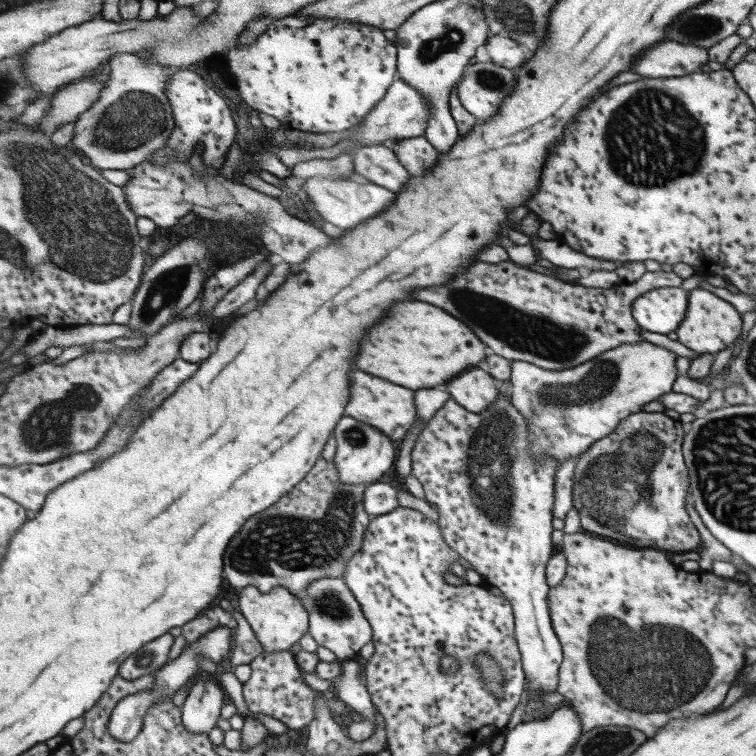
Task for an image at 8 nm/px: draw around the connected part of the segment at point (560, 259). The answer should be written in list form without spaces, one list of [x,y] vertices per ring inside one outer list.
[[[530,238],[531,244],[537,248],[542,258],[547,259],[553,265],[563,268],[587,268],[592,271],[609,270],[615,271],[617,262],[599,260],[592,256],[587,256],[583,252],[577,252],[574,248],[567,246],[560,239],[544,240],[543,238]]]

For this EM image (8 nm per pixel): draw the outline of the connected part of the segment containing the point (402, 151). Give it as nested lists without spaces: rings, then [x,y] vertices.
[[[425,135],[403,139],[393,146],[393,150],[399,162],[415,176],[429,171],[439,161],[441,154]]]

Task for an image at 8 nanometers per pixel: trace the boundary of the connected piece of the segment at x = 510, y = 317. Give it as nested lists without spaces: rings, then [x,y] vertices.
[[[511,260],[499,264],[478,261],[465,276],[447,286],[419,290],[417,300],[435,304],[459,316],[459,320],[467,320],[498,356],[561,371],[600,357],[619,344],[643,341],[633,317],[634,300],[655,288],[688,285],[673,271],[645,270],[632,283],[617,283],[606,289],[589,288],[534,272]]]

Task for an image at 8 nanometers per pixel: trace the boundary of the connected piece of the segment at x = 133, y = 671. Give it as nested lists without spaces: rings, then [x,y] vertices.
[[[167,634],[147,643],[141,650],[129,656],[122,667],[119,675],[127,680],[137,680],[145,675],[155,675],[167,662],[169,652],[175,644],[175,636]]]

